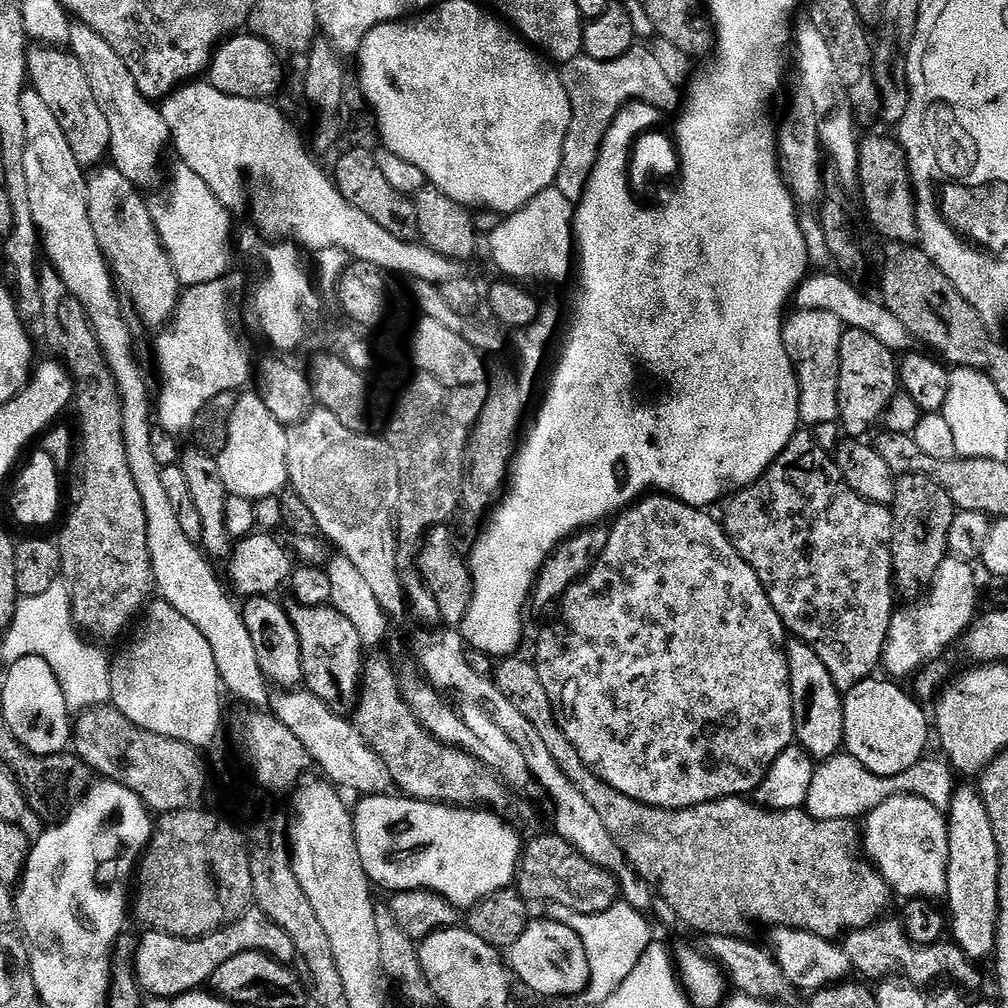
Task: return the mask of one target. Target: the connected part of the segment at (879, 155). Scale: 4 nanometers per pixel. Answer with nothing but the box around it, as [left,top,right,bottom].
[857,134,917,244]

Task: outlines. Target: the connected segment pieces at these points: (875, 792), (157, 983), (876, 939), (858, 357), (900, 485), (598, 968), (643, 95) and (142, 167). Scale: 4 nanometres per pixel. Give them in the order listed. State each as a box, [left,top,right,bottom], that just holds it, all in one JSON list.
[[806,754,954,822],[134,910,296,998],[842,918,980,989],[837,328,898,438],[892,472,958,598],[547,902,654,1006],[558,46,681,126],[66,20,171,188]]

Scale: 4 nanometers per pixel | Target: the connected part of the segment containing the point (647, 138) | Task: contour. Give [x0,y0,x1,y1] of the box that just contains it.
[624,118,684,212]

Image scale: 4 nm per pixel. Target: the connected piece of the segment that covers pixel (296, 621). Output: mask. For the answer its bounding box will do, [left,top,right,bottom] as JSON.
[286,602,364,716]

